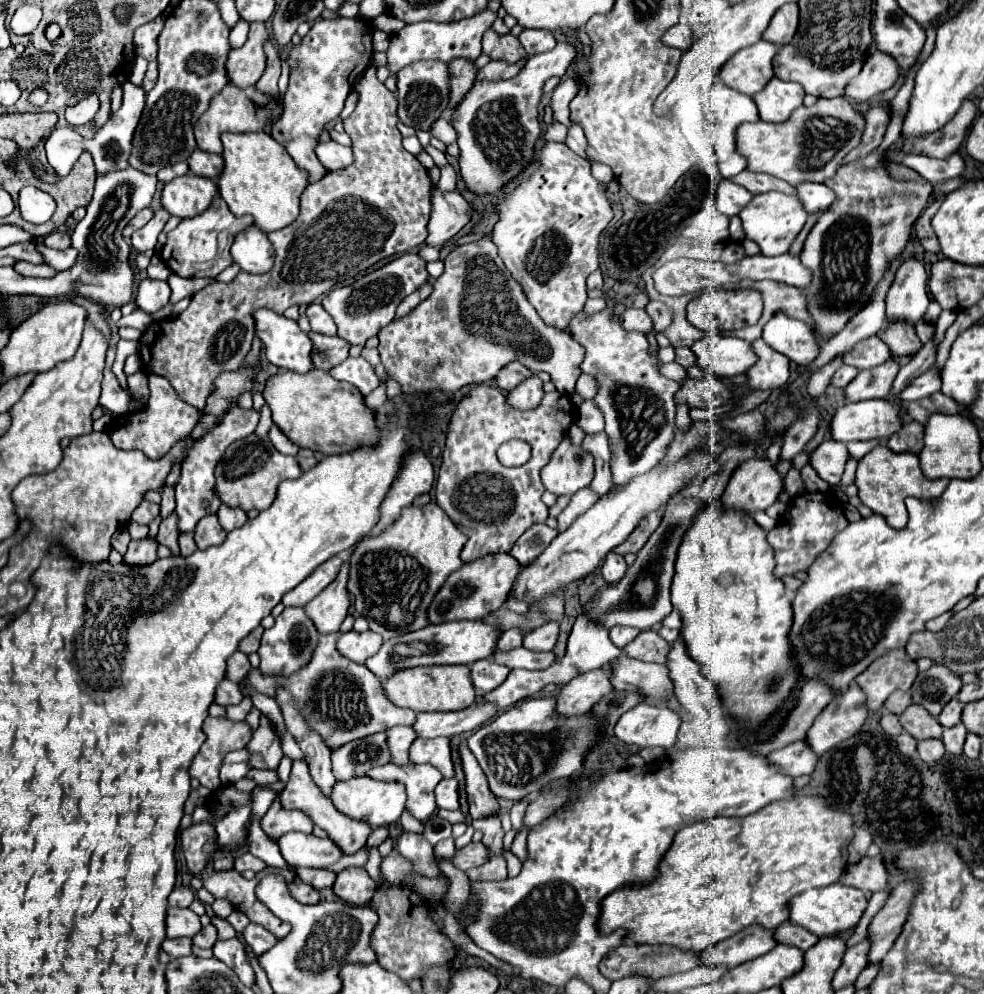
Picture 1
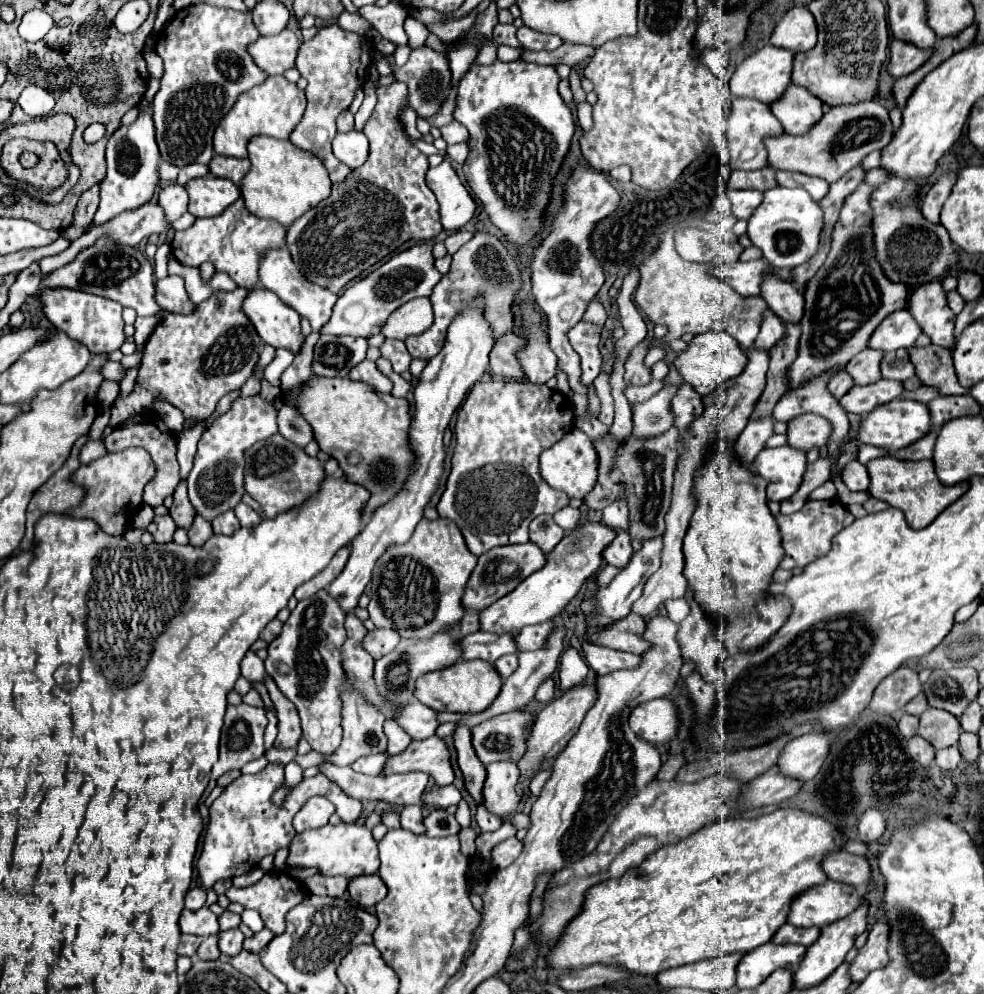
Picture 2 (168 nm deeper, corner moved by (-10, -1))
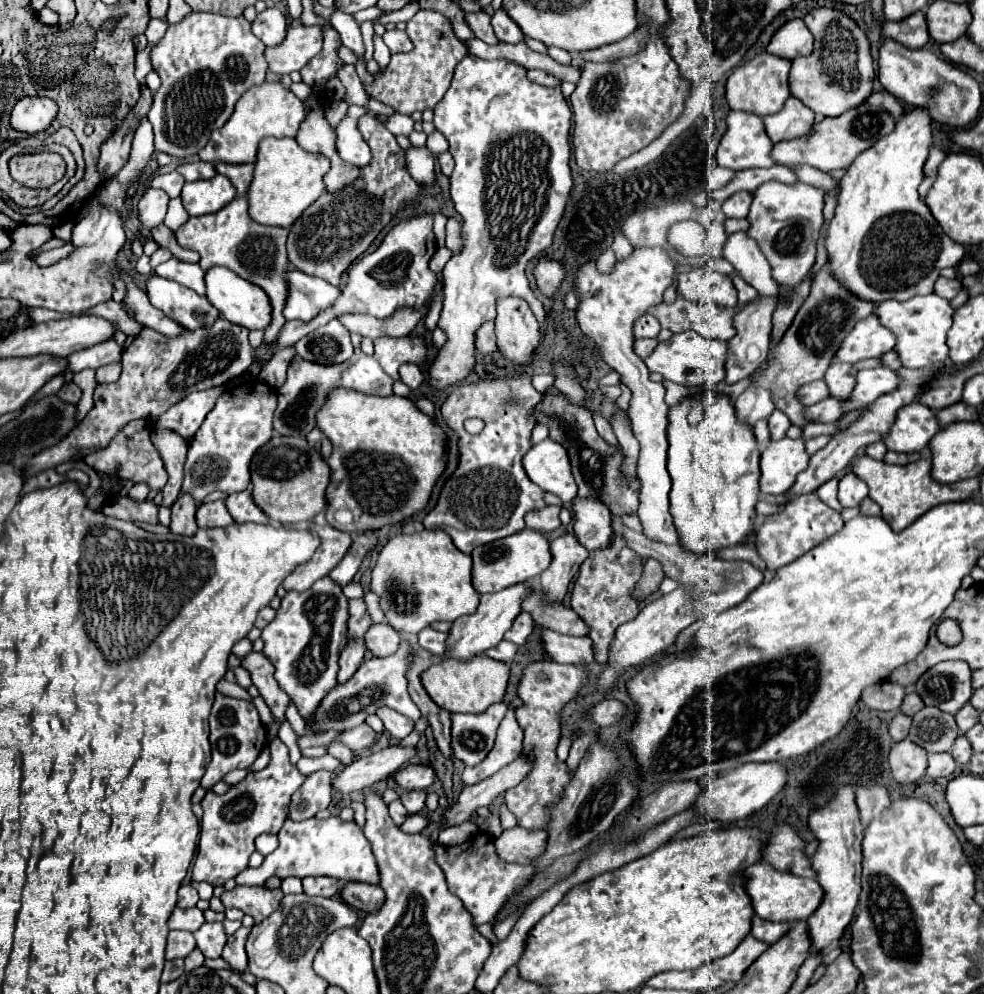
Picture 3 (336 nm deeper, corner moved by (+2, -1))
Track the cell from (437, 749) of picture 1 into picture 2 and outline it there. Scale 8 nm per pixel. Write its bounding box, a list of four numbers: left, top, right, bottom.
[384,737,454,785]

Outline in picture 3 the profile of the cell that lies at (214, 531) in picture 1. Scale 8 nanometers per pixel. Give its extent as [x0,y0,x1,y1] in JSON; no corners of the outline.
[196,499,234,529]

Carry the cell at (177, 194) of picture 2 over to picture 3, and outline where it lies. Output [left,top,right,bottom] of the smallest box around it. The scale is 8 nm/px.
[152,171,184,197]

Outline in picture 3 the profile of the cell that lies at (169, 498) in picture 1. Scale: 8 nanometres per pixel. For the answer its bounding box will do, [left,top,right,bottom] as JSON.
[154,387,224,439]

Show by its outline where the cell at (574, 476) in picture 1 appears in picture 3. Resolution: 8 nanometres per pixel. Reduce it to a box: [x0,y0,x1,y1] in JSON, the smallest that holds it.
[522,439,578,505]

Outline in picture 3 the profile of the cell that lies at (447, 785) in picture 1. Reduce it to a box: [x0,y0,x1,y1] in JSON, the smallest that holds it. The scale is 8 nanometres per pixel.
[400,791,426,813]

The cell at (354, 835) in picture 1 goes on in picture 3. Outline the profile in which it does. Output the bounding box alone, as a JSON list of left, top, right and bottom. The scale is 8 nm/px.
[192,737,304,887]

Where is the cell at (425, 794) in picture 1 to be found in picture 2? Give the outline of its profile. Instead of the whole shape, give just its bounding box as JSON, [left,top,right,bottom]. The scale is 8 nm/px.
[352,753,388,775]

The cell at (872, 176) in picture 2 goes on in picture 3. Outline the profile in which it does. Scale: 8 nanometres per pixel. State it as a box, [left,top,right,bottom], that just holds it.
[792,165,838,189]

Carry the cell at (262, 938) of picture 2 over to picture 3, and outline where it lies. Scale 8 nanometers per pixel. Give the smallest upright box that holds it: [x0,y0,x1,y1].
[222,927,250,973]

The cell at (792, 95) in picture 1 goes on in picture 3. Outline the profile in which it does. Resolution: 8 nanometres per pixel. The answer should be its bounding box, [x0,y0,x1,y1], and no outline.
[764,97,814,143]

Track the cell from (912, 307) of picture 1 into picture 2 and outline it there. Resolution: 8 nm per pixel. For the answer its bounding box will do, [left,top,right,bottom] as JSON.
[870,309,922,351]

